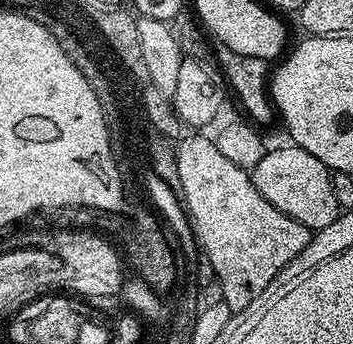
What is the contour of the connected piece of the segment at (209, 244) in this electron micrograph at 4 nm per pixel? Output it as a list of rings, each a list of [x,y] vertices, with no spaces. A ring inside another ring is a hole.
[[[189,134],[177,145],[178,180],[182,182],[179,193],[183,207],[191,221],[192,235],[199,245],[200,251],[211,260],[217,275],[216,283],[221,288],[220,299],[229,308],[230,313],[239,314],[267,290],[269,283],[290,264],[294,258],[309,245],[311,230],[303,226],[303,222],[295,222],[283,210],[271,206],[259,190],[255,190],[253,177],[248,171],[228,158],[219,154],[216,139],[209,140],[205,134]]]

